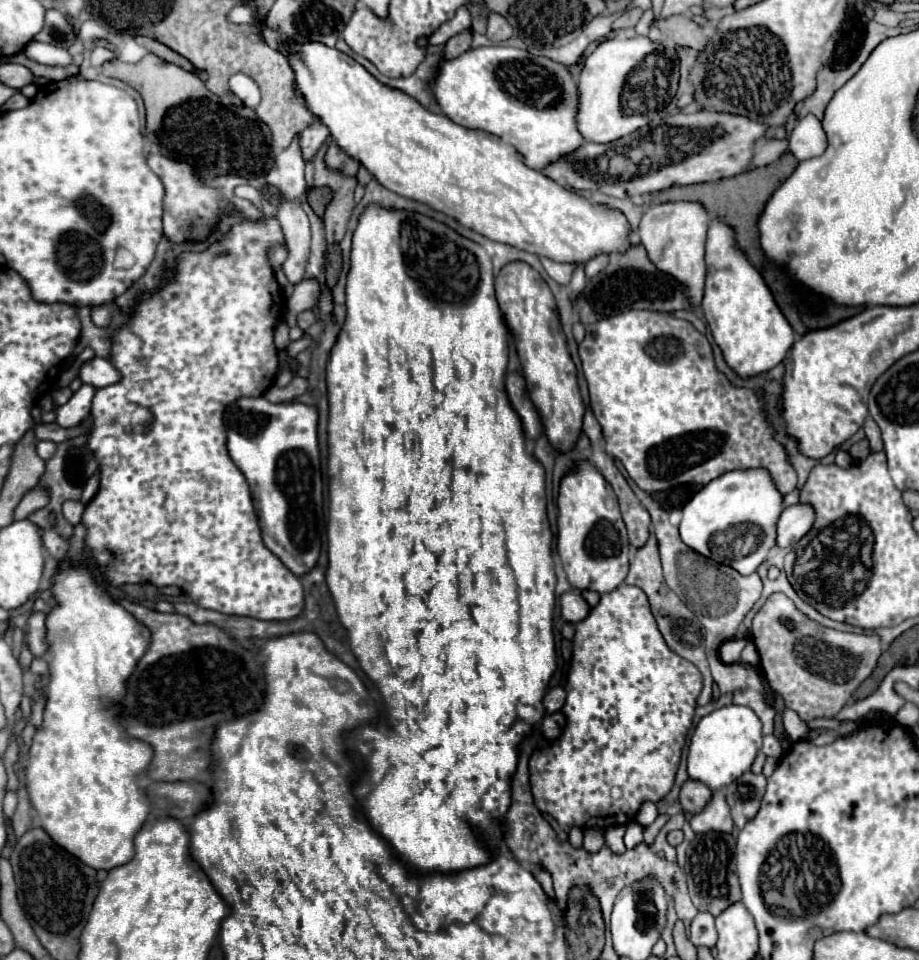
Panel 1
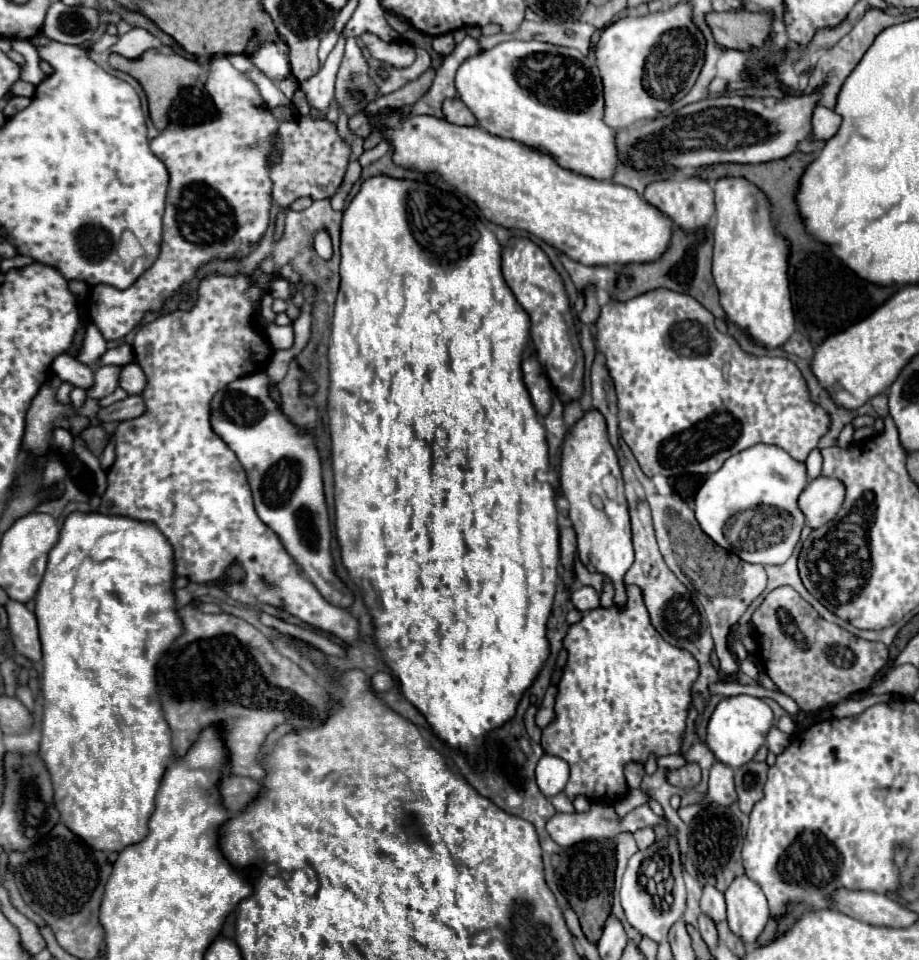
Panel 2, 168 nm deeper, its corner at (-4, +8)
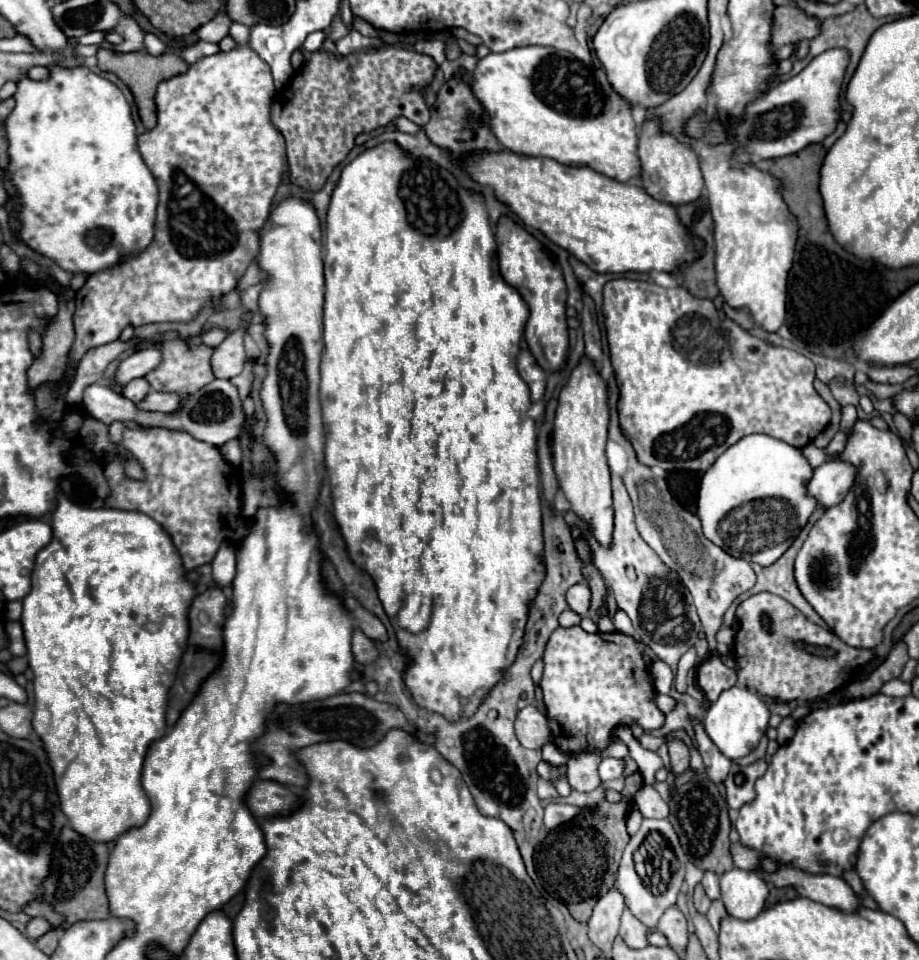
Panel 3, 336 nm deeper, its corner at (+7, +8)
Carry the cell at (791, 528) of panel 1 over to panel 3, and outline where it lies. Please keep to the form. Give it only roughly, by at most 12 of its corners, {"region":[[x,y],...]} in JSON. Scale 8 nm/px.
{"region":[[828,460],[808,482],[818,506],[844,500],[858,470],[844,460]]}

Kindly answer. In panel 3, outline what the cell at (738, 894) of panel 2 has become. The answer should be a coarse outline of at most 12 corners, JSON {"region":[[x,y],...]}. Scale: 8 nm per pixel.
{"region":[[732,868],[720,878],[730,916],[762,912],[768,884],[756,872]]}

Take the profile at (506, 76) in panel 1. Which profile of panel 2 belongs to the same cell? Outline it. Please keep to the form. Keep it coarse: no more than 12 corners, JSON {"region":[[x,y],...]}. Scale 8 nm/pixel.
{"region":[[507,40],[455,90],[489,134],[609,180],[595,62]]}

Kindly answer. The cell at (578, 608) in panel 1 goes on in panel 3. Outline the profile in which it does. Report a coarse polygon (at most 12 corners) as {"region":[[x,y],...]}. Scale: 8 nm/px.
{"region":[[586,582],[574,584],[568,606],[580,616],[588,614],[590,588]]}

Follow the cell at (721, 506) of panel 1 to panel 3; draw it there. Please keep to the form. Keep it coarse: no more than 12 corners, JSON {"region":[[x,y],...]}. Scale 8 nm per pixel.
{"region":[[744,436],[706,470],[698,518],[774,564],[818,506],[800,448]]}

